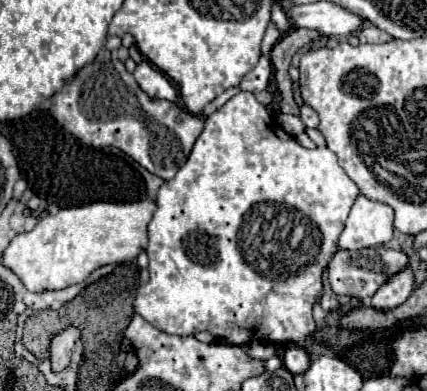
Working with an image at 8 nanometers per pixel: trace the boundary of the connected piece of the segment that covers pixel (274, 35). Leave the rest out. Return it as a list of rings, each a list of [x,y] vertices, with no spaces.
[[[270,23],[266,29],[266,35],[264,35],[264,41],[262,41],[262,53],[270,53],[272,47],[280,41],[280,37],[282,37],[282,33],[278,31],[278,27],[274,23]]]

